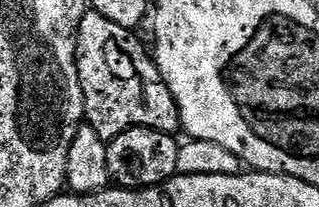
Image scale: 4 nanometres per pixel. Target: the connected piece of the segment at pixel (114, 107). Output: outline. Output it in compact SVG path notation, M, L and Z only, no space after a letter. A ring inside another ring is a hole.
M108 24L105 30L109 31L101 31L98 35L91 36L77 51L77 83L81 86L81 99L85 102L84 122L92 127L97 138L102 141L113 139L132 127L152 127L155 131L176 132L179 127L177 106L156 66L152 62L144 63L143 60L137 59L135 52L128 51L121 44L120 35L123 35L123 28L119 25Z

